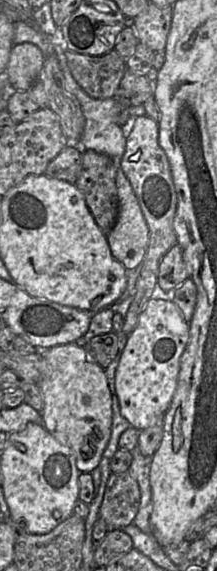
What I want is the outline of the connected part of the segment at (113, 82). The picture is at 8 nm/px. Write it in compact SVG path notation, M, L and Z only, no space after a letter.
M67 49L65 55L74 79L89 96L96 99L114 97L124 73L127 70L127 59L122 58L115 50L111 50L101 56L90 56Z

